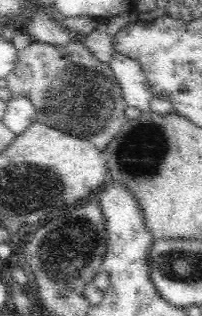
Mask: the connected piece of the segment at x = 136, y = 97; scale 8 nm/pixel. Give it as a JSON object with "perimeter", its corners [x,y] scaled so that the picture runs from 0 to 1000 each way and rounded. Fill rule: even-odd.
{"perimeter":[[[559,161],[535,203],[594,269],[624,332],[688,345],[698,358],[738,354],[757,301],[688,199],[604,168]]]}

